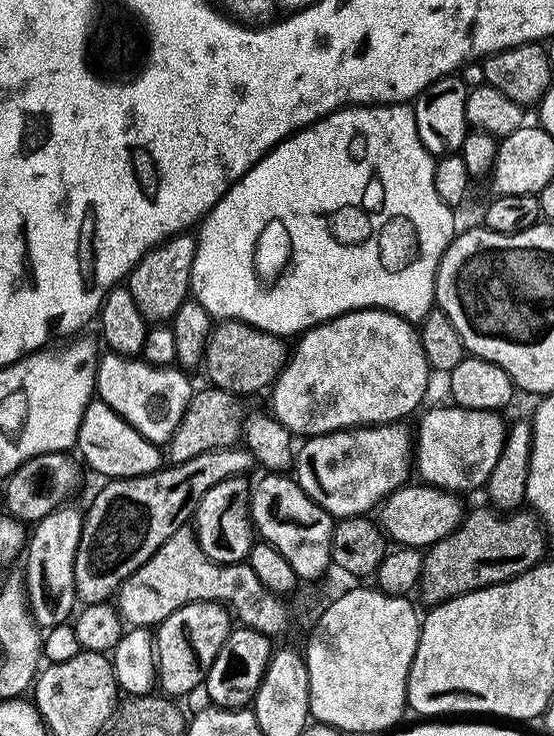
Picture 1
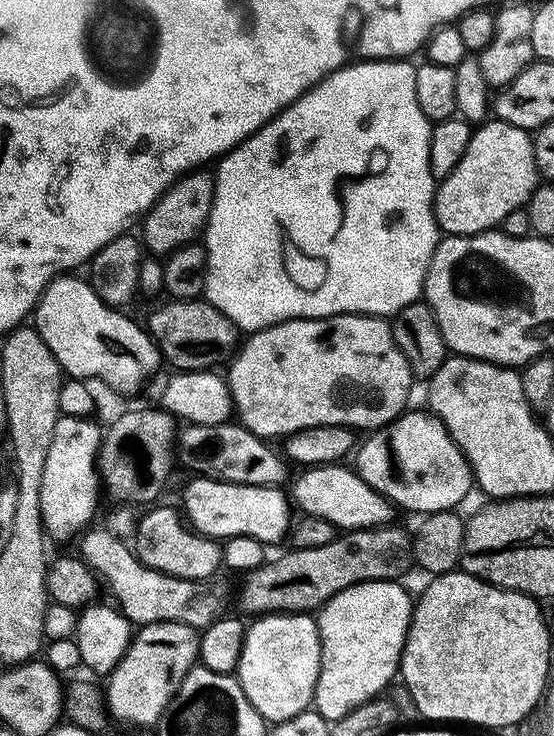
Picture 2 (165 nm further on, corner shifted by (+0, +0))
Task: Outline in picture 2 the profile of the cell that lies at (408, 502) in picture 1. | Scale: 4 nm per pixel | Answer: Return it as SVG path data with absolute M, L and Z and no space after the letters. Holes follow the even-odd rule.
M309 467L305 476L290 492L295 507L309 517L326 520L337 530L345 533L361 532L364 529L379 529L391 525L394 508L379 492L376 492L366 481L361 480L355 471L330 472L327 467ZM296 499L296 500L295 500ZM300 507L300 508L299 508ZM344 528L344 529L343 529Z

